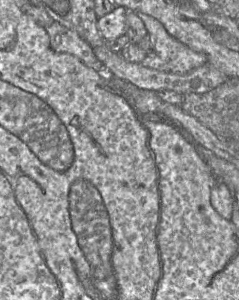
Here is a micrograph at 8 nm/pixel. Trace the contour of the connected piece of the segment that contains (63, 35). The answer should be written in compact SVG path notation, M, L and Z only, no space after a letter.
M57 21L45 28L49 37L51 48L58 53L68 53L86 66L96 71L104 71L101 62L96 58L93 48L83 40L75 31L63 26Z

